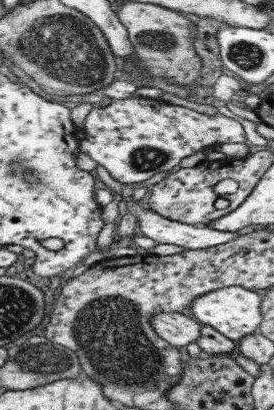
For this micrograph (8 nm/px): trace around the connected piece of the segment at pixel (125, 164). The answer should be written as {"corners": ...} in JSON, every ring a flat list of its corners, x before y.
{"corners":[[133,97,110,100,110,104,104,107,92,107,84,119,82,128,83,138,78,142,78,152,87,154,120,184,138,184,152,178,158,172,167,174,178,168,182,158,192,156,201,148,246,142,240,123,218,112,206,115,179,105]]}

